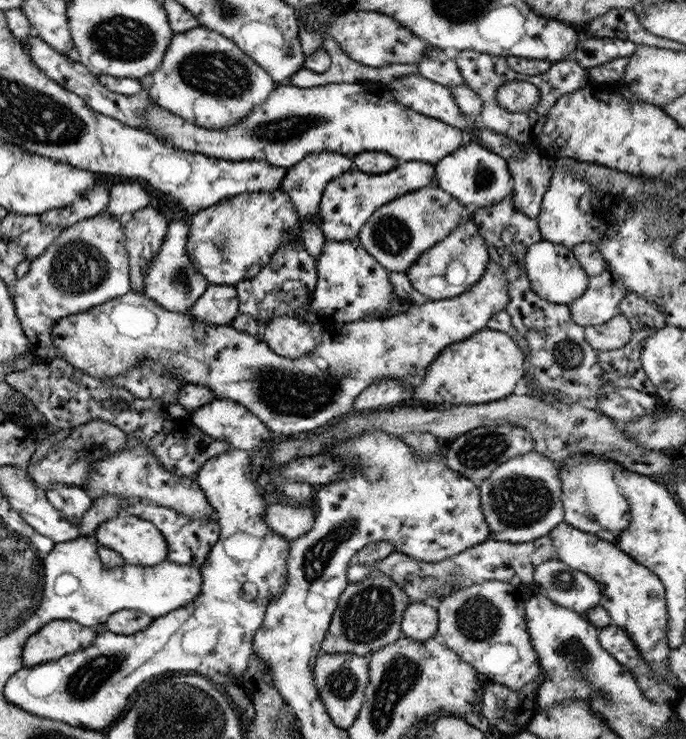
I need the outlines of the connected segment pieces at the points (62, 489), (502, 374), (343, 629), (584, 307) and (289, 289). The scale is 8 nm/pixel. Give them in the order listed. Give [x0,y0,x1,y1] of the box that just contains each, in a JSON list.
[[44,483,91,522],[412,328,525,408],[320,570,408,657],[568,266,629,328],[233,240,316,322]]

